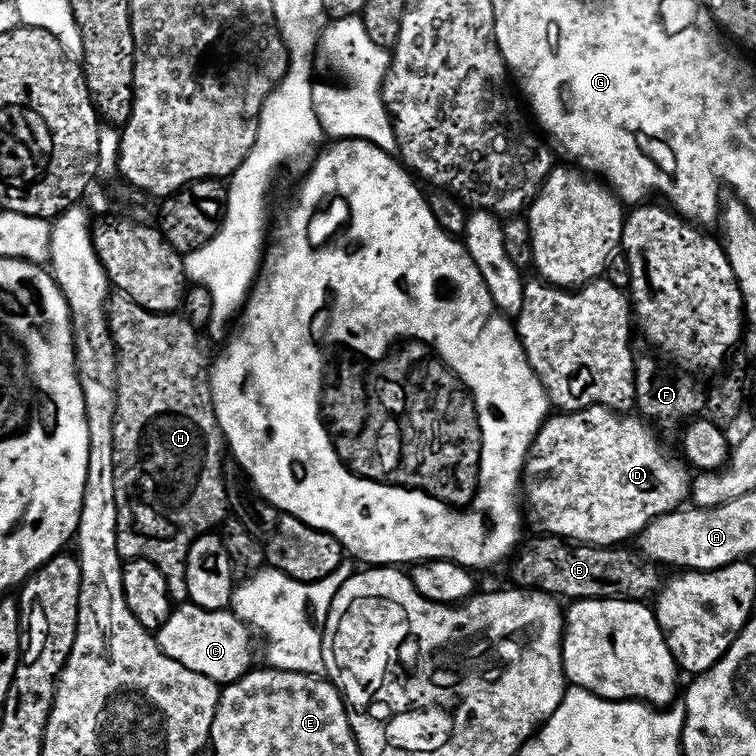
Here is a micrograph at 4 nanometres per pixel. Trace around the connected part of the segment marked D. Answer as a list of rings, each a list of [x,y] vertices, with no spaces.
[[[595,404],[561,417],[561,420],[549,419],[540,428],[538,443],[530,452],[531,463],[533,460],[540,472],[526,480],[526,488],[528,484],[532,491],[532,501],[528,508],[526,504],[527,515],[529,512],[537,516],[544,527],[541,529],[547,535],[559,536],[568,542],[616,546],[628,542],[631,536],[632,539],[639,537],[641,530],[652,520],[677,511],[689,499],[689,465],[679,455],[671,456],[660,445],[655,430],[647,428],[652,426],[639,415],[621,414],[617,409]]]

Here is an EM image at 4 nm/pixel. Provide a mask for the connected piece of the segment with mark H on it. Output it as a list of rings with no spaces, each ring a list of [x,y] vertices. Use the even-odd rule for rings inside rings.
[[[113,291],[108,297],[108,328],[112,331],[112,341],[116,343],[116,355],[118,363],[116,366],[116,413],[114,414],[114,426],[112,427],[112,442],[110,451],[116,455],[116,468],[114,468],[116,490],[116,499],[114,505],[117,508],[117,553],[125,561],[143,558],[145,560],[153,560],[157,566],[163,570],[164,577],[168,579],[168,593],[172,596],[173,601],[184,602],[189,599],[188,581],[186,579],[186,553],[189,551],[190,545],[197,535],[205,531],[207,524],[219,526],[226,515],[230,512],[228,507],[228,488],[224,485],[224,456],[226,460],[226,441],[222,431],[221,421],[218,419],[216,409],[212,406],[212,385],[210,383],[210,359],[208,360],[208,352],[200,345],[201,333],[191,324],[189,320],[185,320],[180,314],[165,314],[162,312],[151,312],[142,306],[138,306],[138,302],[125,294],[125,292]],[[140,496],[145,496],[152,504],[160,507],[160,516],[164,520],[168,520],[173,516],[176,520],[185,520],[188,525],[185,528],[176,528],[169,536],[147,536],[144,528],[140,524],[134,524],[136,516],[136,507],[140,504]]]

